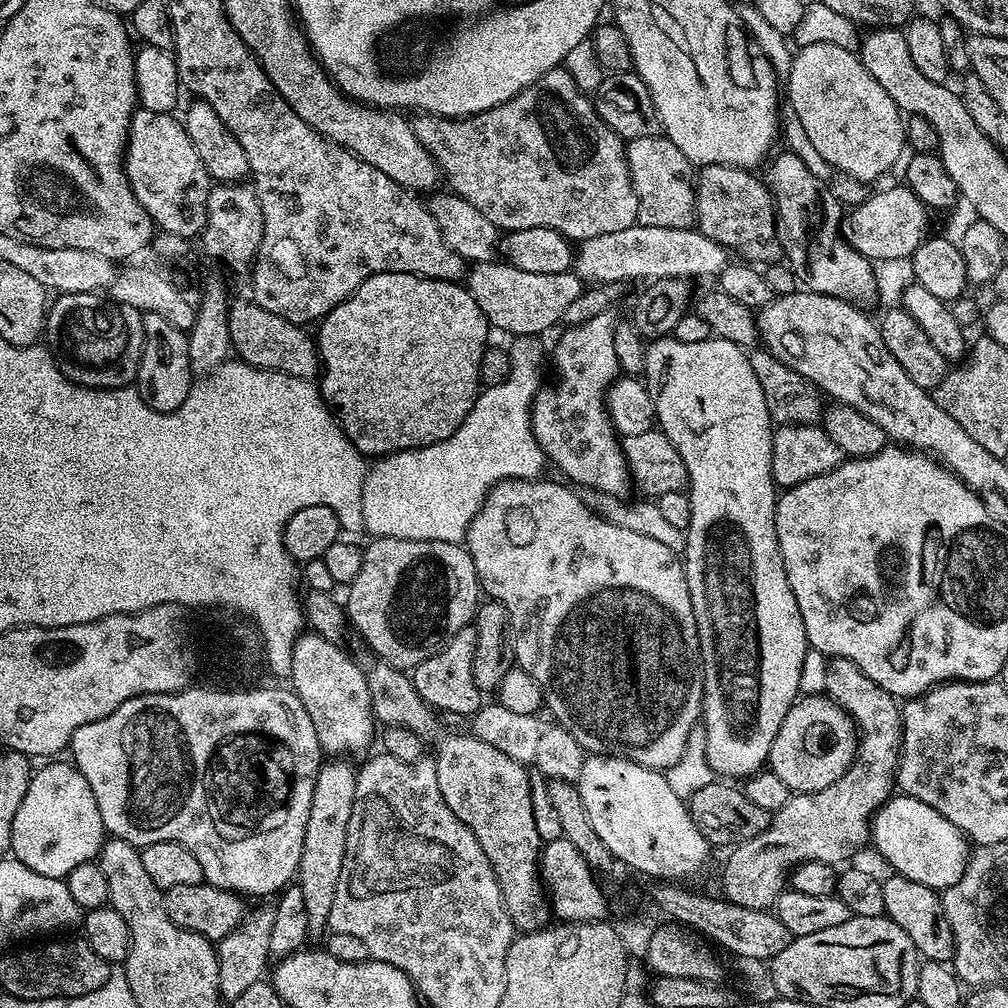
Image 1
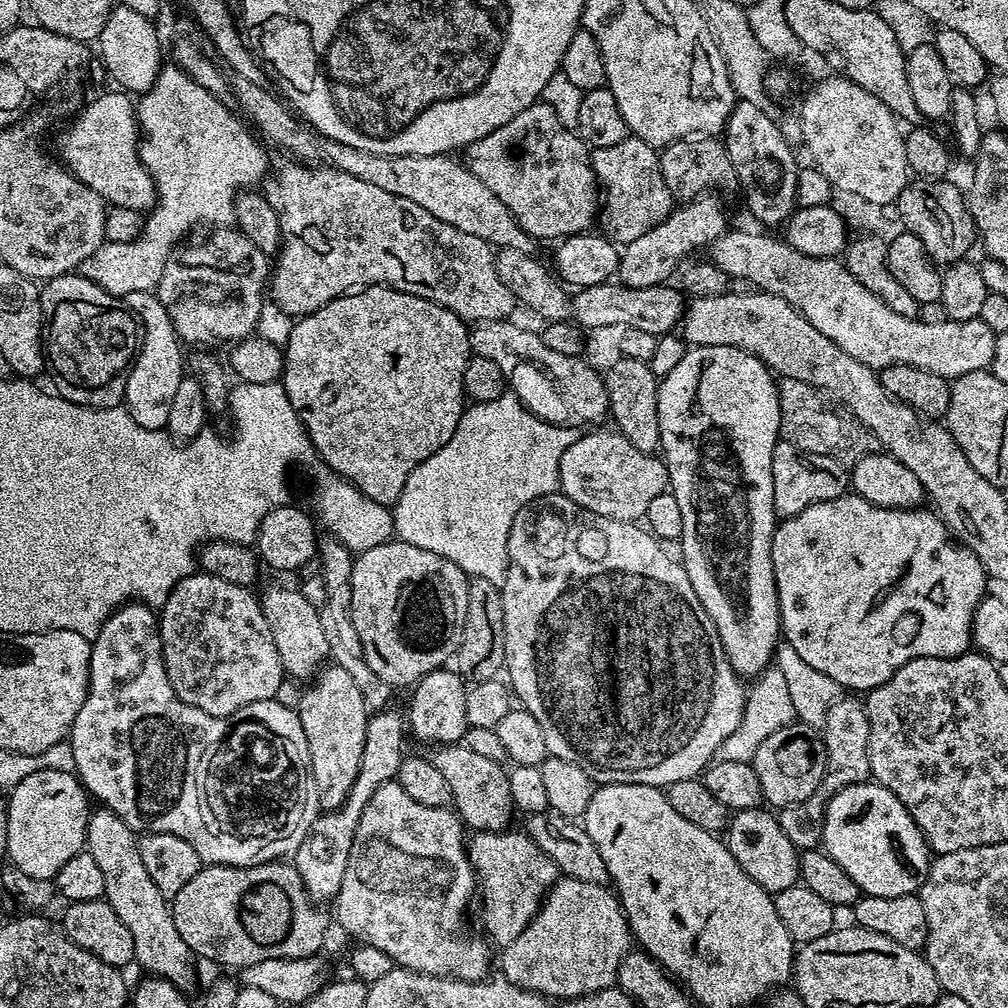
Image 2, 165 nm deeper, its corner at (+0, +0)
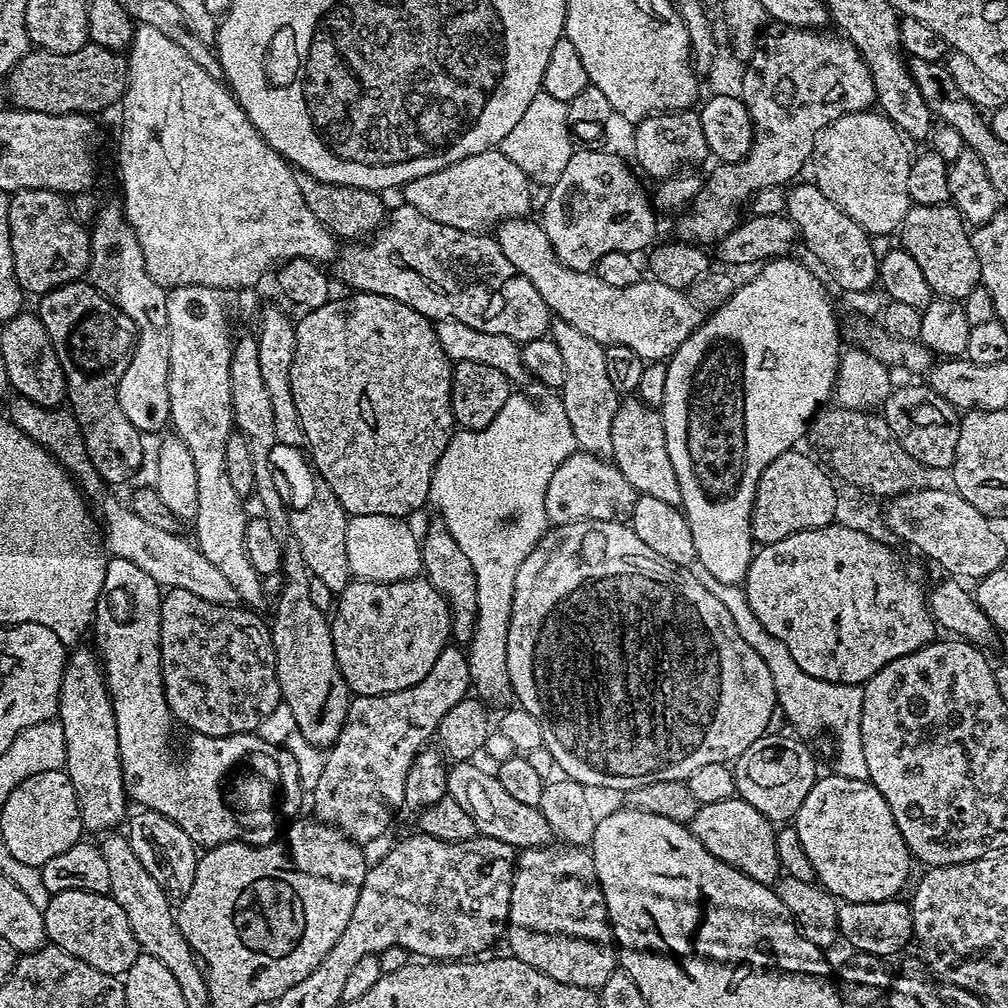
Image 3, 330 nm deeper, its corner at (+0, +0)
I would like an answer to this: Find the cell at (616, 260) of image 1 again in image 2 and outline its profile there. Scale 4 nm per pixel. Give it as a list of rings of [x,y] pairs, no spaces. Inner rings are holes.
[[[729,230],[723,236],[719,236],[715,242],[710,246],[711,263],[717,264],[722,270],[726,270],[726,274],[733,280],[749,280],[749,285],[755,286],[759,291],[769,292],[775,296],[781,296],[786,302],[790,302],[799,310],[802,315],[810,322],[810,326],[814,326],[814,330],[822,330],[822,334],[826,334],[826,338],[830,338],[830,342],[839,344],[842,350],[851,352],[854,358],[858,358],[860,362],[873,370],[881,368],[889,368],[895,364],[912,364],[915,368],[924,368],[928,372],[933,372],[945,378],[955,378],[962,374],[970,374],[971,372],[978,372],[987,369],[992,363],[994,354],[996,353],[996,338],[997,333],[992,332],[990,326],[984,320],[979,318],[975,320],[947,320],[946,322],[930,322],[929,324],[919,318],[910,316],[903,316],[894,310],[890,310],[890,306],[886,306],[886,302],[882,302],[874,294],[870,294],[870,290],[866,290],[866,286],[862,286],[862,282],[858,282],[858,278],[854,278],[854,274],[850,274],[848,269],[844,267],[843,263],[836,258],[810,258],[806,254],[802,254],[798,250],[794,250],[794,246],[790,246],[787,240],[777,238],[775,240],[772,236],[763,236],[760,232],[735,232]]]

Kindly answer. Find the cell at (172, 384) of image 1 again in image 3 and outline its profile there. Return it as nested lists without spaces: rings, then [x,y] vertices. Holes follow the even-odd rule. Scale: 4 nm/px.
[[[119,203],[99,205],[94,223],[90,228],[90,262],[86,273],[87,279],[136,327],[136,345],[132,348],[132,357],[126,366],[126,374],[122,374],[122,382],[118,382],[118,406],[122,406],[122,414],[134,422],[134,426],[142,434],[148,432],[163,433],[170,424],[170,318],[166,318],[166,302],[168,292],[150,274],[146,274],[146,266],[142,258],[142,246],[138,246],[138,238],[128,225],[123,207]]]

